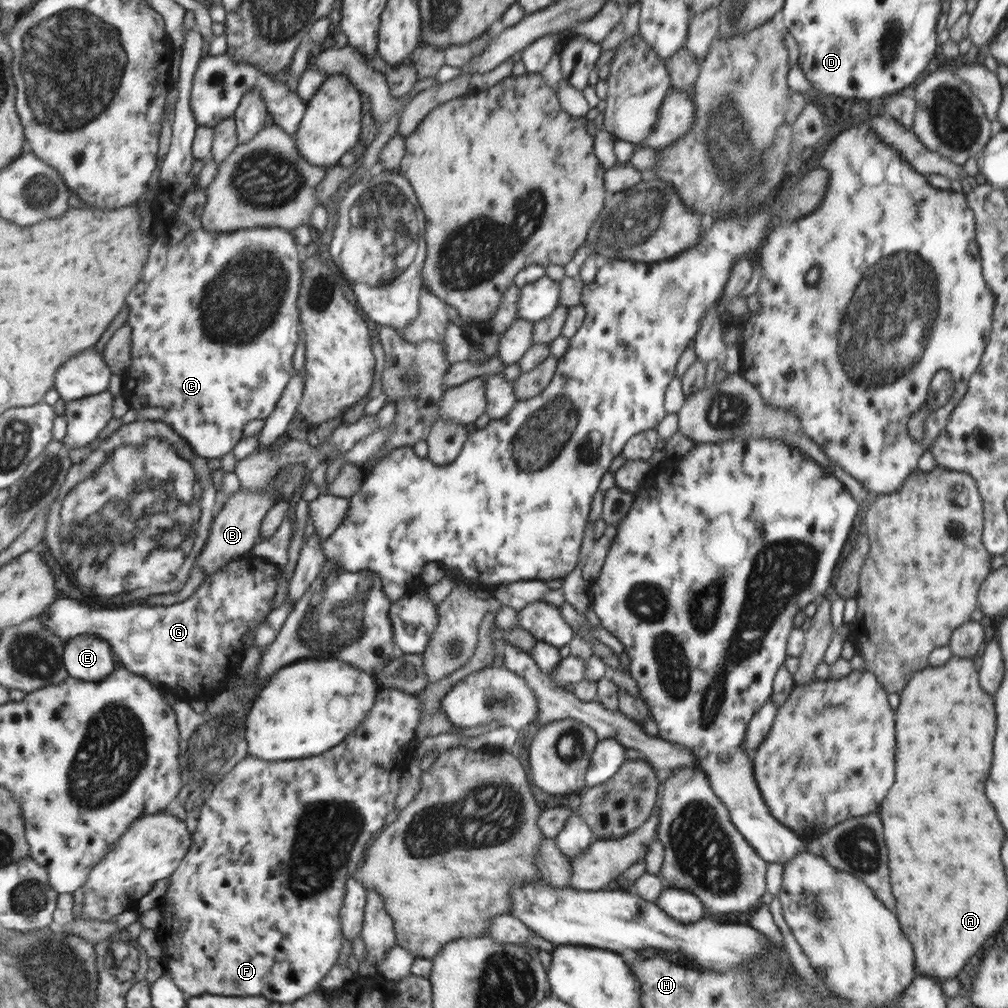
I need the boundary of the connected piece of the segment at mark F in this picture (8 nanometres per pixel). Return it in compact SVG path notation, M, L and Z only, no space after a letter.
M381 689L381 692L377 692L376 698L373 699L373 707L369 709L364 720L357 724L343 743L332 748L331 751L316 757L281 760L281 762L267 762L247 753L218 783L214 784L211 796L206 802L200 802L198 824L192 832L192 847L177 871L170 876L170 884L159 905L164 922L159 926L156 935L164 946L162 964L184 992L187 1000L203 994L265 996L273 1002L286 1006L317 992L320 984L324 982L329 971L337 965L337 960L341 956L343 928L340 910L345 902L345 880L353 874L357 864L361 864L363 848L367 848L369 838L373 836L373 832L377 832L383 826L385 816L395 806L399 778L391 776L391 772L397 770L397 766L406 768L408 762L414 758L417 746L413 738L419 727L419 716L421 716L421 701L417 699L416 694L406 693L401 689Z

